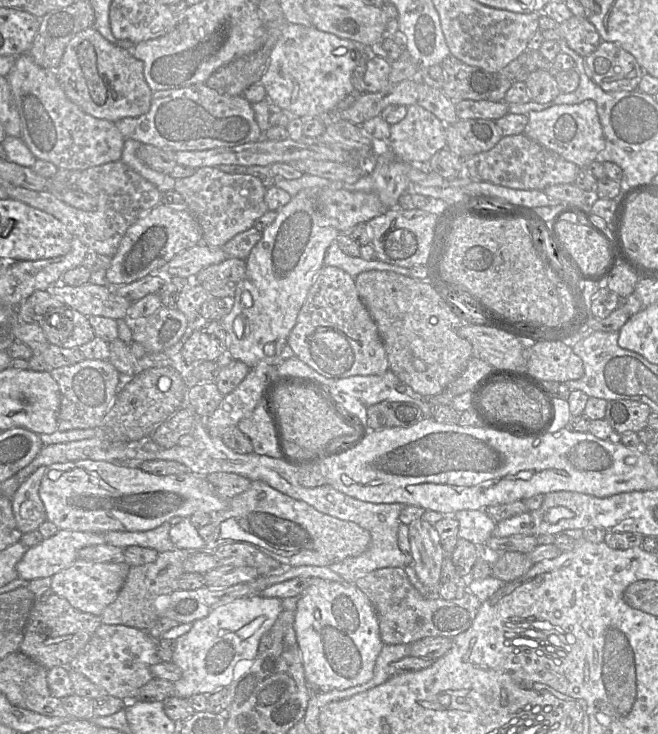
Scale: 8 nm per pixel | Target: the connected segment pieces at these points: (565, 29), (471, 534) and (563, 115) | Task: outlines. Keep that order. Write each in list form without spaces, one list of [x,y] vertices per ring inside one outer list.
[[[573,14],[571,18],[559,24],[559,33],[572,49],[584,57],[596,50],[602,41],[595,26],[588,18]]]
[[[460,510],[453,515],[459,522],[459,538],[466,539],[483,547],[486,541],[493,536],[496,526],[485,510]]]
[[[593,100],[578,104],[558,104],[541,111],[530,111],[524,134],[578,167],[588,167],[605,148],[603,128]]]

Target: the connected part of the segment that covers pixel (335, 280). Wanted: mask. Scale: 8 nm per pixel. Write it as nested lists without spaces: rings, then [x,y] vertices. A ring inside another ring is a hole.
[[[323,266],[315,277],[287,343],[295,356],[327,378],[380,375],[389,370],[378,327],[359,297],[355,278],[335,266]]]

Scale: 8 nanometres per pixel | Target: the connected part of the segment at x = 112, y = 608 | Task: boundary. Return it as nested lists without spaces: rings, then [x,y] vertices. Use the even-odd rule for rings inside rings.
[[[174,548],[159,553],[152,563],[131,566],[116,600],[108,605],[100,615],[101,623],[125,625],[147,631],[159,618],[155,609],[155,600],[161,595],[169,595],[177,590],[177,581],[184,574],[184,561],[193,552],[197,551]]]

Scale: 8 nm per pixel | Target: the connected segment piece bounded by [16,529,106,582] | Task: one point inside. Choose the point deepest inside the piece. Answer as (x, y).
(58, 552)

